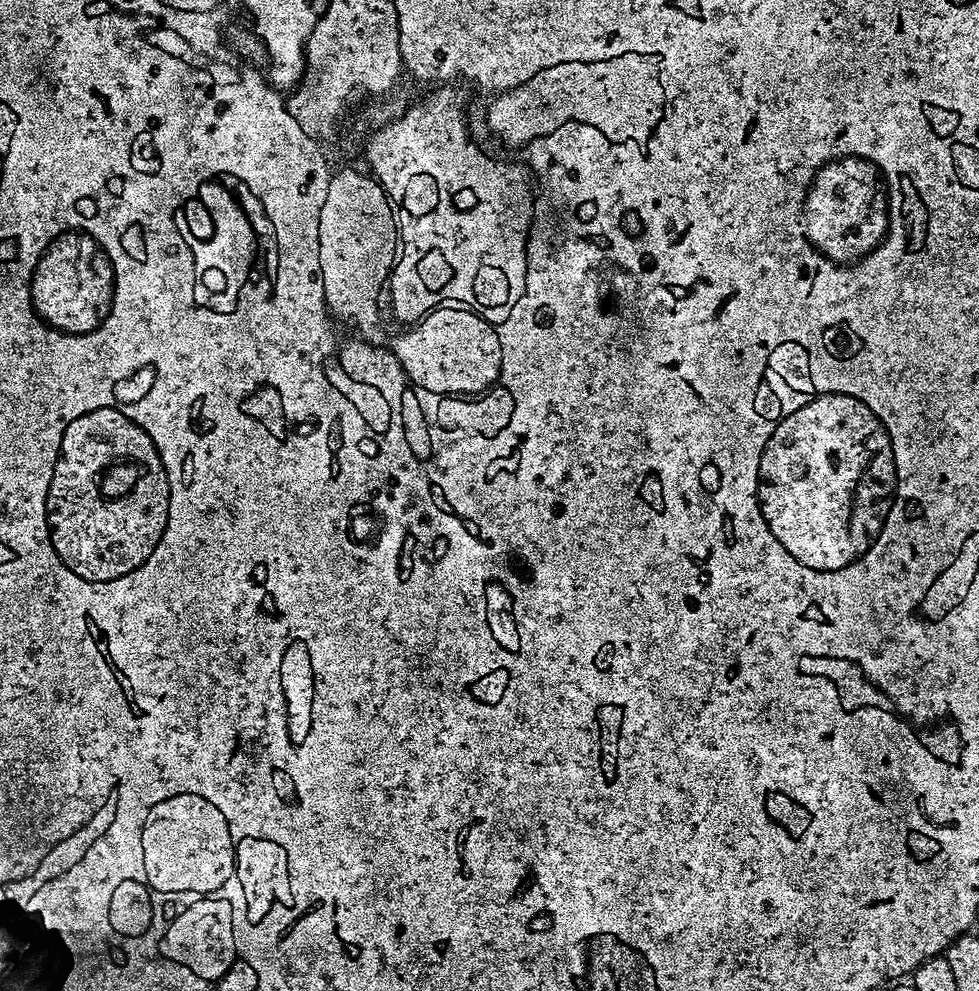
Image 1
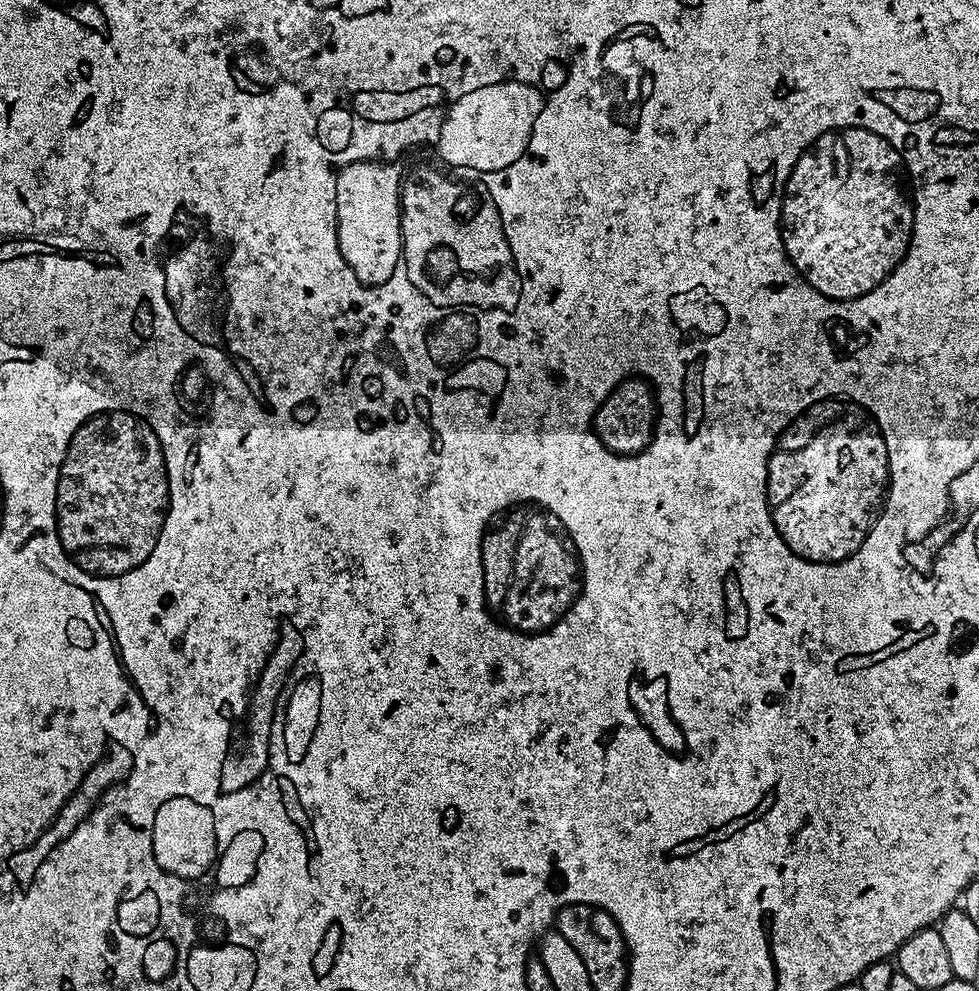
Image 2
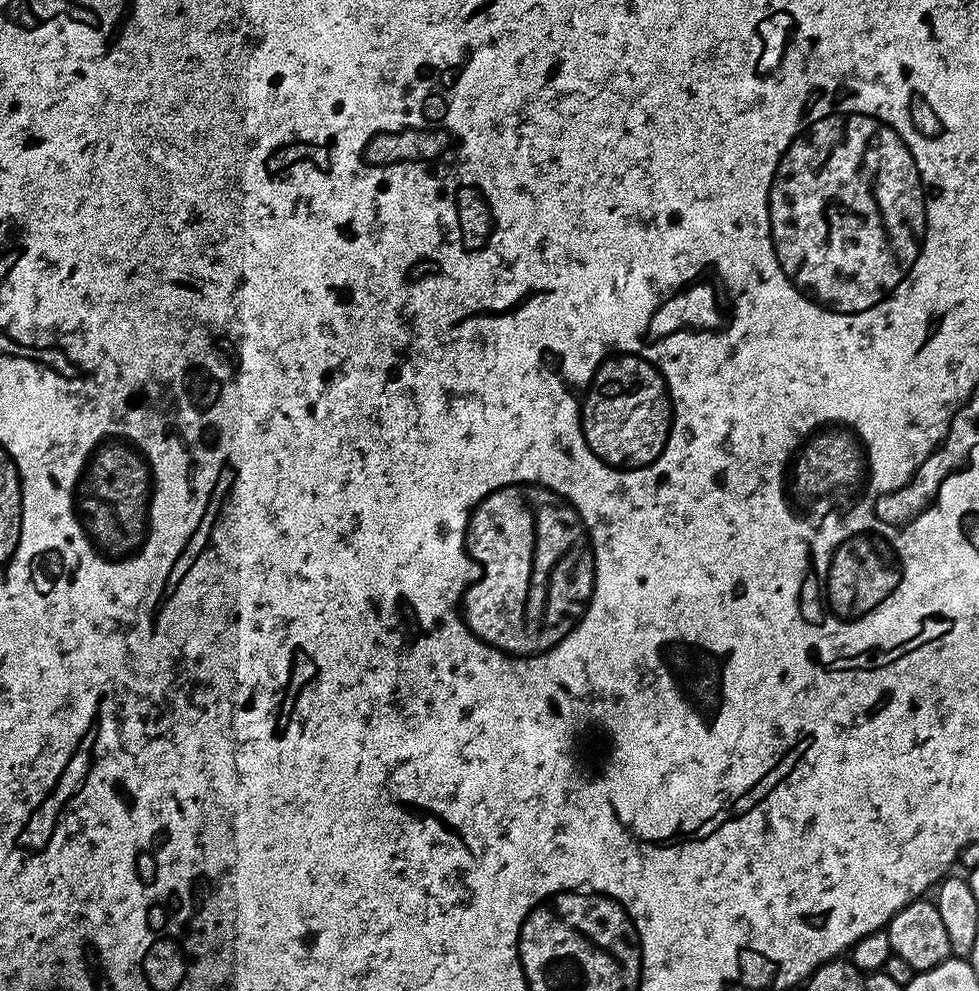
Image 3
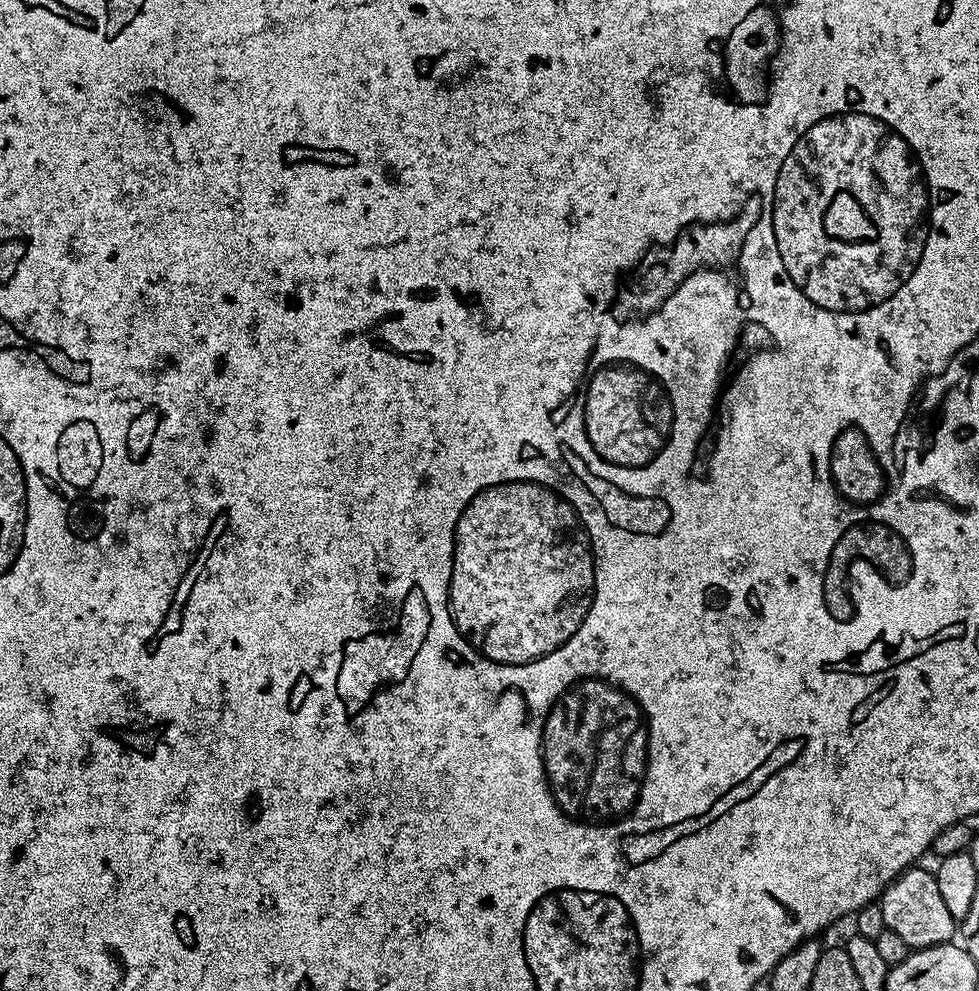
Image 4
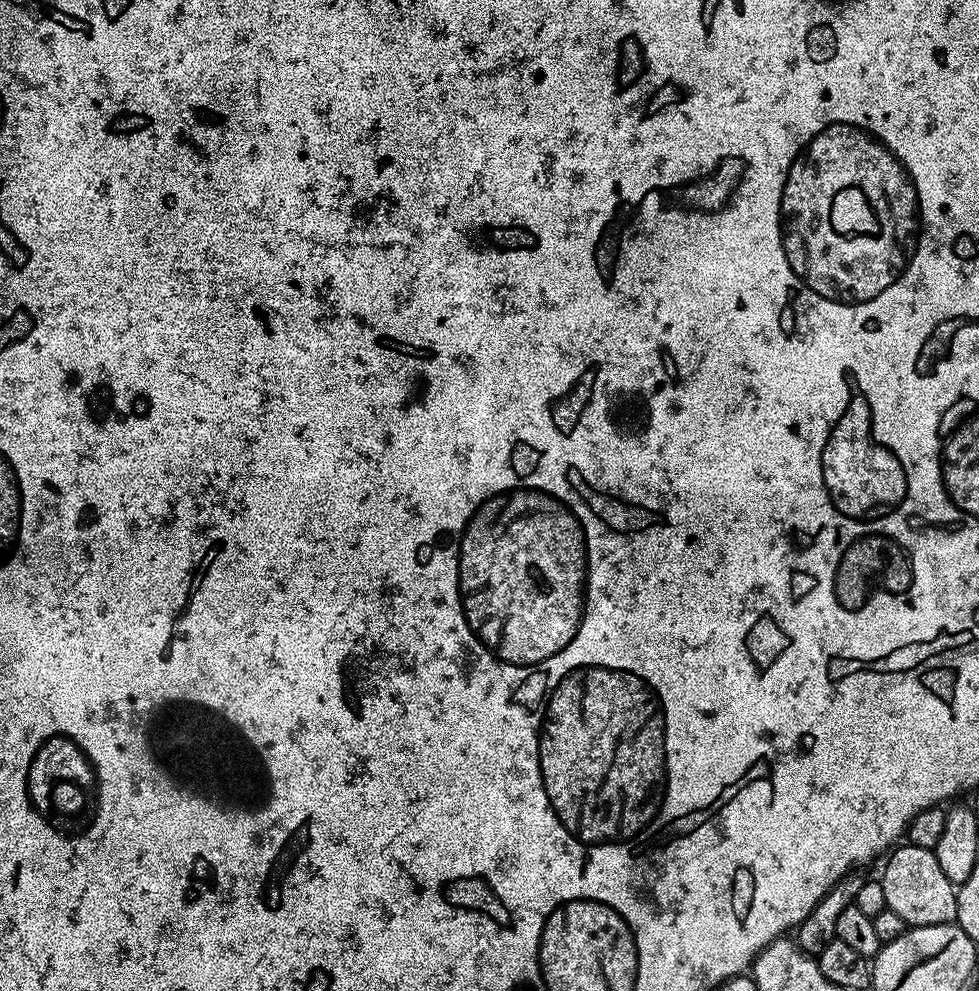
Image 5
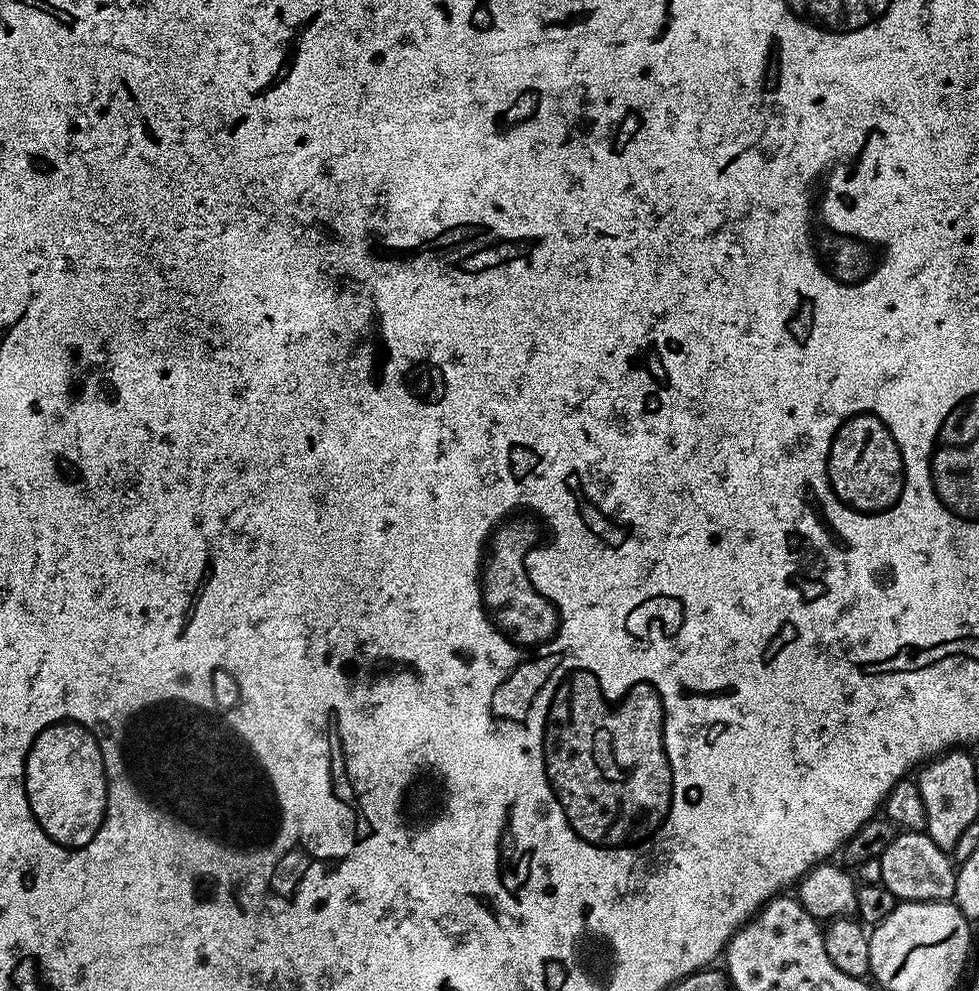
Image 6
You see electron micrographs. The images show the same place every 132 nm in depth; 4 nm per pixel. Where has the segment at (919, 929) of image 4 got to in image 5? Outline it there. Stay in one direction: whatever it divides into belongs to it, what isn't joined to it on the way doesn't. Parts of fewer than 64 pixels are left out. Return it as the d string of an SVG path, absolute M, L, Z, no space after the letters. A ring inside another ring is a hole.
M904 842L887 857L887 860L888 865L884 868L884 876L882 875L887 908L894 910L894 914L902 918L904 925L921 928L951 924L955 921L958 888L946 878L946 874L942 874L942 868L938 866L938 858L933 849Z

